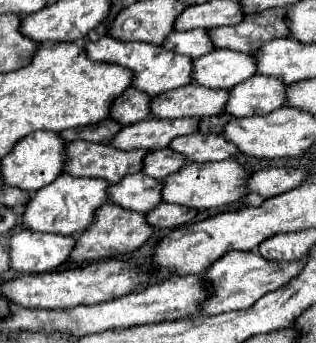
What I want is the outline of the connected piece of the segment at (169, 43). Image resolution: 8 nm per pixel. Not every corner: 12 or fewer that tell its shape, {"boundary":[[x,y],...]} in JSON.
{"boundary":[[208,30],[172,32],[162,46],[190,58],[214,50]]}

